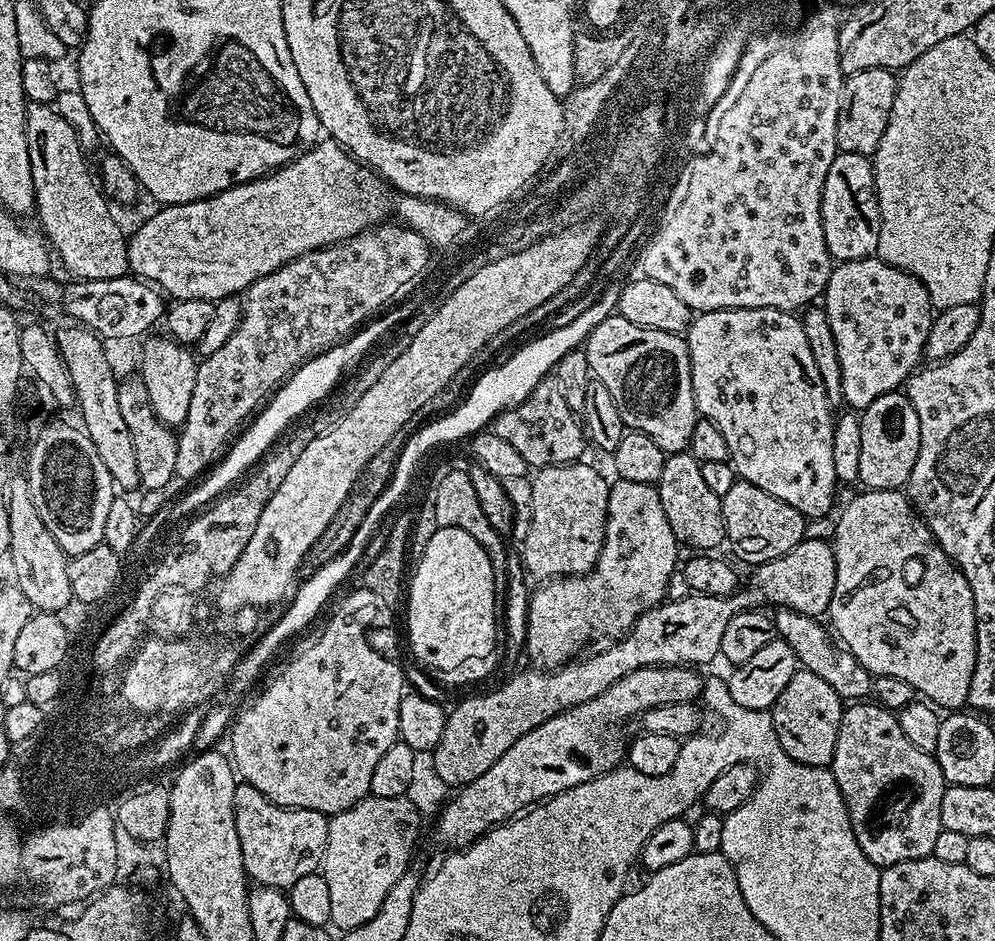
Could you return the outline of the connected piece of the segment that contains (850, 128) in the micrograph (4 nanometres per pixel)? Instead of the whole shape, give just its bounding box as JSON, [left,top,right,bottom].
[836,68,898,157]

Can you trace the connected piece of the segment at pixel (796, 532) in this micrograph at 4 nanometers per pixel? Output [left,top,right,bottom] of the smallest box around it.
[720,479,806,566]

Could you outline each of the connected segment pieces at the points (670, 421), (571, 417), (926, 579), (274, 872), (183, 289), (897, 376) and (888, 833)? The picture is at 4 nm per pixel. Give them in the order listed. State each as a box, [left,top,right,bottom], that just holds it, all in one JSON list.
[[586,314,698,454],[490,374,586,470],[827,488,976,710],[234,782,329,890],[128,138,393,302],[822,256,934,412],[830,702,946,866]]

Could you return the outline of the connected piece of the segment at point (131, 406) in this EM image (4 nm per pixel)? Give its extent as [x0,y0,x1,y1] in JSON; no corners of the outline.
[117,374,178,492]

